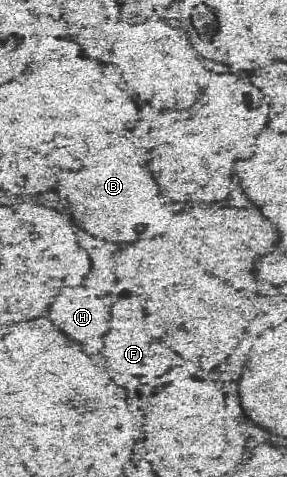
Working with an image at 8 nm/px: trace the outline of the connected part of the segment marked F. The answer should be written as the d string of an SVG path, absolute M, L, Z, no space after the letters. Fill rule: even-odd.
M125 294L117 304L111 306L109 330L103 336L103 356L106 363L109 364L109 368L121 376L159 380L171 368L173 352L163 342L149 340L143 334L139 314L141 314L141 308L135 306L135 296L131 296L131 294Z

